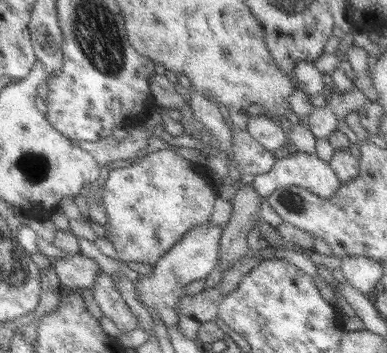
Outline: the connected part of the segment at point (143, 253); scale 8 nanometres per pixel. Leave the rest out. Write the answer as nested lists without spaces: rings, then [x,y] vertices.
[[[169,148],[119,164],[119,168],[108,172],[100,189],[97,189],[96,181],[90,182],[89,188],[87,185],[83,185],[87,189],[86,205],[89,208],[94,194],[100,195],[106,217],[106,238],[124,264],[154,265],[188,230],[209,221],[216,198],[210,179],[204,177],[203,168]]]

